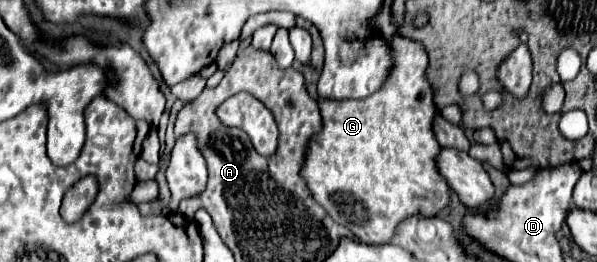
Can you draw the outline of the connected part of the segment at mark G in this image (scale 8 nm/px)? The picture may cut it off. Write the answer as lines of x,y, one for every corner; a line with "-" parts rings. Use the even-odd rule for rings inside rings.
389,37
387,45
391,49
393,67
379,91
365,99
317,99
323,129
315,133
305,151
305,161
301,165
301,177
311,191
313,199
329,213
329,217
347,227
363,243
387,243
395,231
395,225
409,215
437,215
449,201
449,189
435,171
433,157
439,151
439,143
431,131
431,119
437,115
433,93
425,81
427,53
421,43

